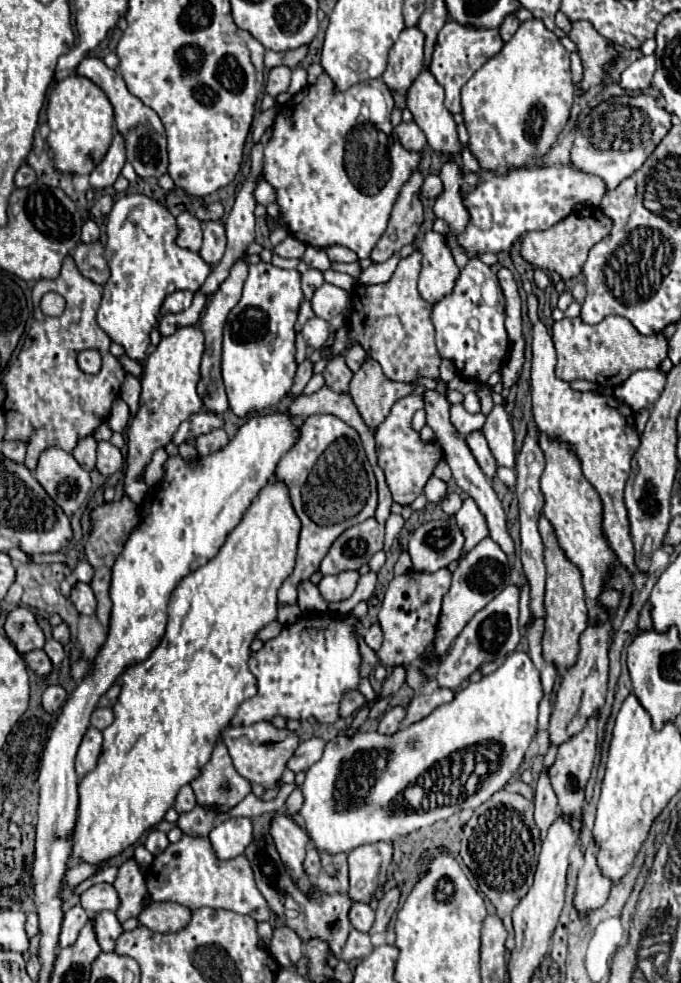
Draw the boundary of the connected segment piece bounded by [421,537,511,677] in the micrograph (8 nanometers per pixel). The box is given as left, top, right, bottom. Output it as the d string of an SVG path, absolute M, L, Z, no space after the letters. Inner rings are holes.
M485 537L479 545L475 545L475 549L471 549L471 553L467 553L467 557L459 559L459 567L453 573L453 583L443 597L443 607L441 607L441 615L439 615L439 623L433 639L433 649L427 657L421 657L421 671L427 677L433 661L441 659L447 653L449 645L461 633L461 629L471 621L471 617L509 585L509 573L511 573L511 565L505 553L499 549L499 545L495 545L495 541L491 541L491 537Z

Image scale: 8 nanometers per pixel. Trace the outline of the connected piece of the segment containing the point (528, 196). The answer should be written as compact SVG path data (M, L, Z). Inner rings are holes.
M571 163L545 165L545 167L519 167L507 175L493 175L489 181L479 183L465 199L471 213L467 229L457 237L467 255L499 253L511 249L511 245L527 231L545 231L571 215L579 205L597 207L605 195L605 181L597 175L585 173Z

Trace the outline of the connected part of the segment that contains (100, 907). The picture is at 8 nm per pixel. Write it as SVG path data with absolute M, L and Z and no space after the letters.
M97 883L93 887L89 887L83 895L81 895L81 901L79 905L89 913L89 915L95 915L99 911L115 911L117 905L119 905L119 897L117 897L117 891L113 889L113 885L109 883Z

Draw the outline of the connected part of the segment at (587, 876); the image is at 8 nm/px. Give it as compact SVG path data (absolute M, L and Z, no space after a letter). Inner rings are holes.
M589 843L587 851L585 851L585 863L581 869L581 875L577 879L577 893L575 893L575 907L579 913L587 913L591 909L601 907L607 897L609 891L613 887L613 881L603 875L603 871L597 865L597 843Z

